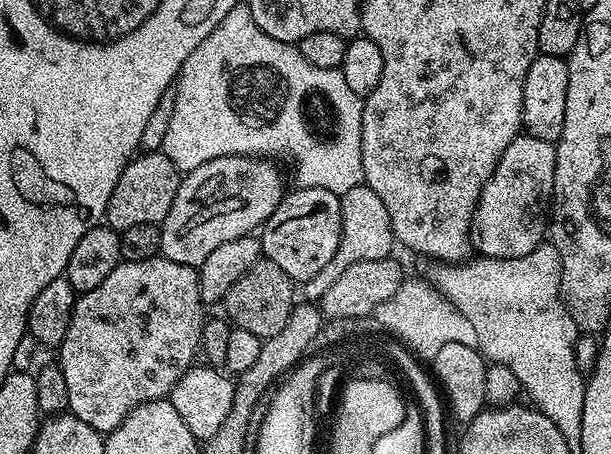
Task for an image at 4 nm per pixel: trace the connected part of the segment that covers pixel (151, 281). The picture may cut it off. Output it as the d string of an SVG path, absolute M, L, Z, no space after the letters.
M163 256L137 262L121 261L120 265L114 268L114 272L110 272L110 276L106 276L106 280L102 280L102 284L97 290L83 291L77 297L76 307L70 316L70 328L66 328L66 336L58 348L60 374L64 377L64 394L68 397L67 409L75 418L90 424L90 428L107 436L119 428L122 420L126 420L126 416L135 406L141 406L143 402L159 402L167 399L172 393L174 384L178 384L178 380L188 371L189 366L195 363L195 354L199 351L202 328L206 321L204 310L206 310L206 304L200 299L200 272L197 267L178 264Z

